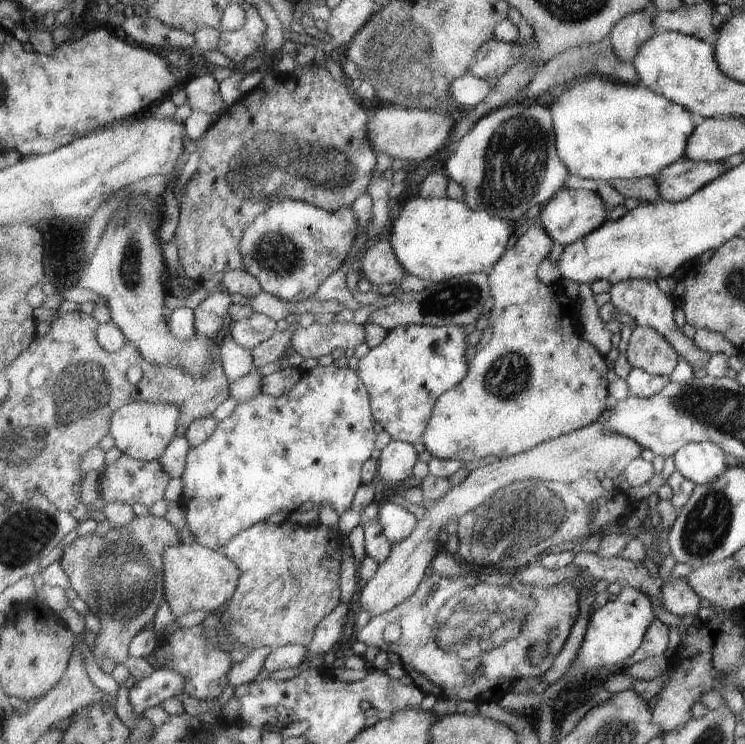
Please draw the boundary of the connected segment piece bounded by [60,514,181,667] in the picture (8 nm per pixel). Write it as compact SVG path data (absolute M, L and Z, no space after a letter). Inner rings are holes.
M149 514L135 516L123 528L110 528L104 536L77 536L65 549L60 559L63 570L77 595L100 620L96 645L90 653L100 667L105 660L125 664L131 640L152 625L159 605L166 600L164 552L178 544L179 530L164 517Z

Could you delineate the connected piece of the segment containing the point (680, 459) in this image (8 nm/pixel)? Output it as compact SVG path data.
M709 440L681 446L672 458L674 470L697 486L715 480L727 470L723 452Z

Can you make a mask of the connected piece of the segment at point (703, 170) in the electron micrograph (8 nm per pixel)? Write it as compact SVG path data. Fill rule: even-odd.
M681 158L654 178L659 199L665 202L685 200L723 172L726 170L720 161L689 162Z

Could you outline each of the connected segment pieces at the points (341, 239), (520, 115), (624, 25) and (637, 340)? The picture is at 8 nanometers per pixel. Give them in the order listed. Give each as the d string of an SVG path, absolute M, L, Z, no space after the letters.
M287 199L271 206L256 218L244 234L241 252L244 254L245 266L247 266L246 272L256 278L261 290L279 296L281 300L297 303L315 296L315 292L323 282L337 272L343 266L343 262L354 254L352 247L359 245L354 244L357 234L359 234L359 220L353 208L345 207L333 212L307 202Z
M517 100L483 116L462 138L443 167L465 191L473 210L486 210L507 222L524 217L529 208L547 205L565 187L570 170L557 150L552 110Z
M647 6L645 10L630 14L616 24L610 37L614 50L621 60L633 63L641 46L653 38L655 33L654 11L653 6Z
M636 326L630 336L626 355L634 368L668 377L675 368L678 354L668 340L653 330L653 327Z

